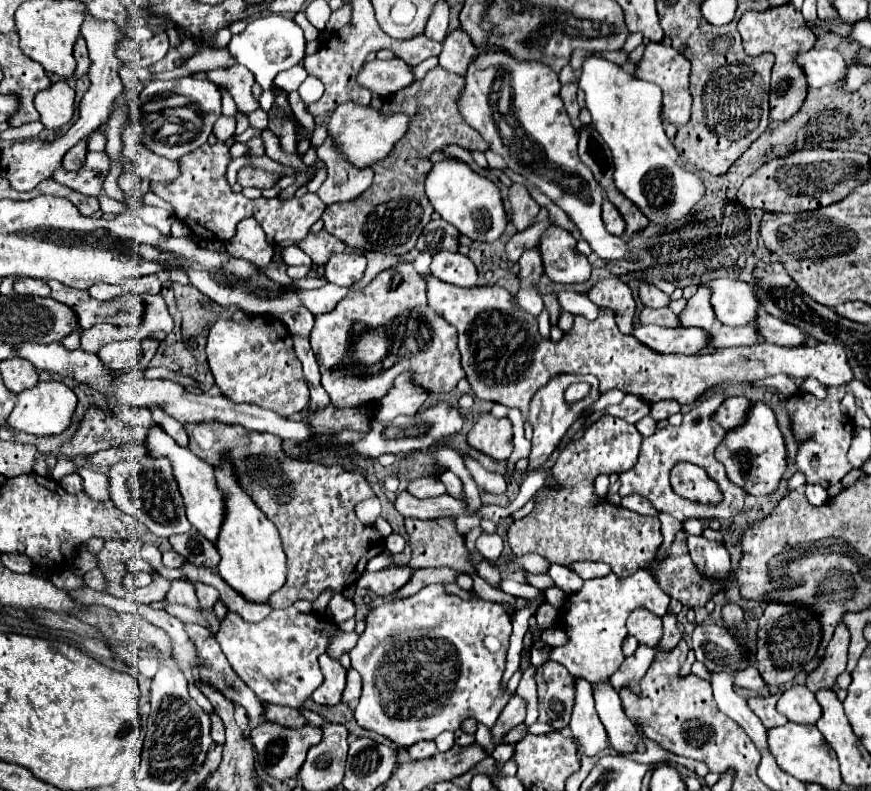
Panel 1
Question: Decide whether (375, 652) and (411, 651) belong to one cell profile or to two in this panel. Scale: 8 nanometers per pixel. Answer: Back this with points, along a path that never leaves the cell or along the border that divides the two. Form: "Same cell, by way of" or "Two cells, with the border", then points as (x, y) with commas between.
Same cell, by way of (395, 649)

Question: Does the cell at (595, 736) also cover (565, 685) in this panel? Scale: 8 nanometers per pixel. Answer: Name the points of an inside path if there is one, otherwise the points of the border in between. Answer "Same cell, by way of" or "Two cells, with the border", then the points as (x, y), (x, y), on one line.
Two cells, with the border (567, 731), (567, 728), (570, 725), (572, 712), (575, 706), (576, 678)

